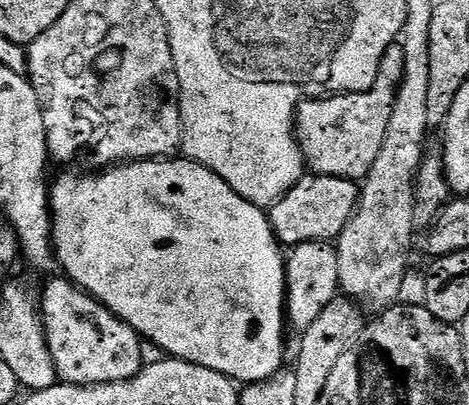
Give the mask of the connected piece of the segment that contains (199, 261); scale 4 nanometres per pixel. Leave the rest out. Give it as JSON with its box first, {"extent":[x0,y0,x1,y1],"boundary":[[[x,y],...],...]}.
{"extent":[51,158,287,385],"boundary":[[[162,158],[159,160],[134,160],[116,166],[110,166],[104,170],[98,171],[93,176],[80,176],[79,173],[73,172],[77,170],[65,170],[61,177],[51,184],[51,211],[53,213],[53,245],[55,247],[55,255],[58,259],[59,268],[68,279],[72,280],[78,288],[85,289],[89,295],[104,305],[105,308],[114,312],[119,319],[127,326],[131,326],[136,330],[138,336],[149,340],[157,348],[162,348],[166,357],[174,360],[186,360],[192,364],[199,366],[207,366],[207,370],[215,370],[219,374],[229,376],[231,379],[240,382],[242,385],[257,384],[260,380],[270,380],[272,376],[276,376],[282,371],[285,360],[285,328],[287,329],[287,289],[285,286],[285,262],[286,253],[283,251],[283,245],[278,240],[277,235],[273,232],[273,227],[269,224],[269,217],[266,209],[255,206],[251,202],[247,202],[247,198],[243,198],[239,194],[235,194],[235,190],[231,190],[231,186],[227,186],[227,182],[223,182],[223,178],[219,178],[219,174],[215,174],[207,166],[196,164],[195,161],[188,158]]]}

